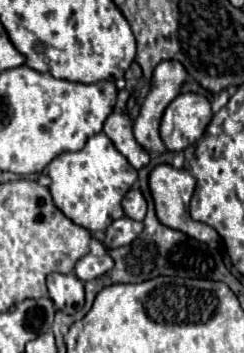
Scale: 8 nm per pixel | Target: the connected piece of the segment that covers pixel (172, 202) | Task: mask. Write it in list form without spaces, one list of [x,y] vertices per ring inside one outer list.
[[[159,165],[149,175],[149,187],[151,187],[151,195],[155,201],[155,211],[157,211],[159,221],[167,227],[173,227],[173,229],[197,239],[197,241],[207,243],[209,247],[217,247],[221,243],[221,237],[217,235],[217,231],[205,223],[193,221],[189,215],[189,203],[191,203],[191,197],[195,193],[195,185],[197,183],[187,169],[175,169],[171,165]]]

